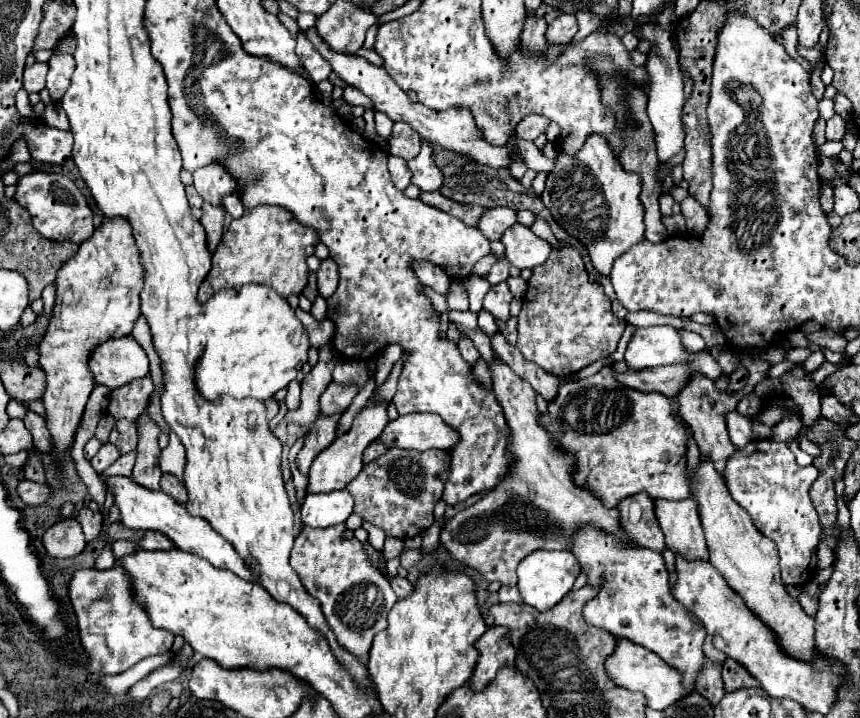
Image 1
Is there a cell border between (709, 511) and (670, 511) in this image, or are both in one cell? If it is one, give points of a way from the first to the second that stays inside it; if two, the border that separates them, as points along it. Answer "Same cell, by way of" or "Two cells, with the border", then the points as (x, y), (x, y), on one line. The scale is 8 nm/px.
Two cells, with the border (692, 497), (692, 499), (695, 499), (696, 503), (698, 504), (699, 516), (703, 525), (703, 530), (706, 536), (707, 546), (710, 554), (709, 561)

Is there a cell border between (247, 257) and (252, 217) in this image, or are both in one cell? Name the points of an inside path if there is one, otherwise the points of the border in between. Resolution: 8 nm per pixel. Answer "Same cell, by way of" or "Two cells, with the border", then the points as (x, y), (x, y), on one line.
Same cell, by way of (252, 238)

